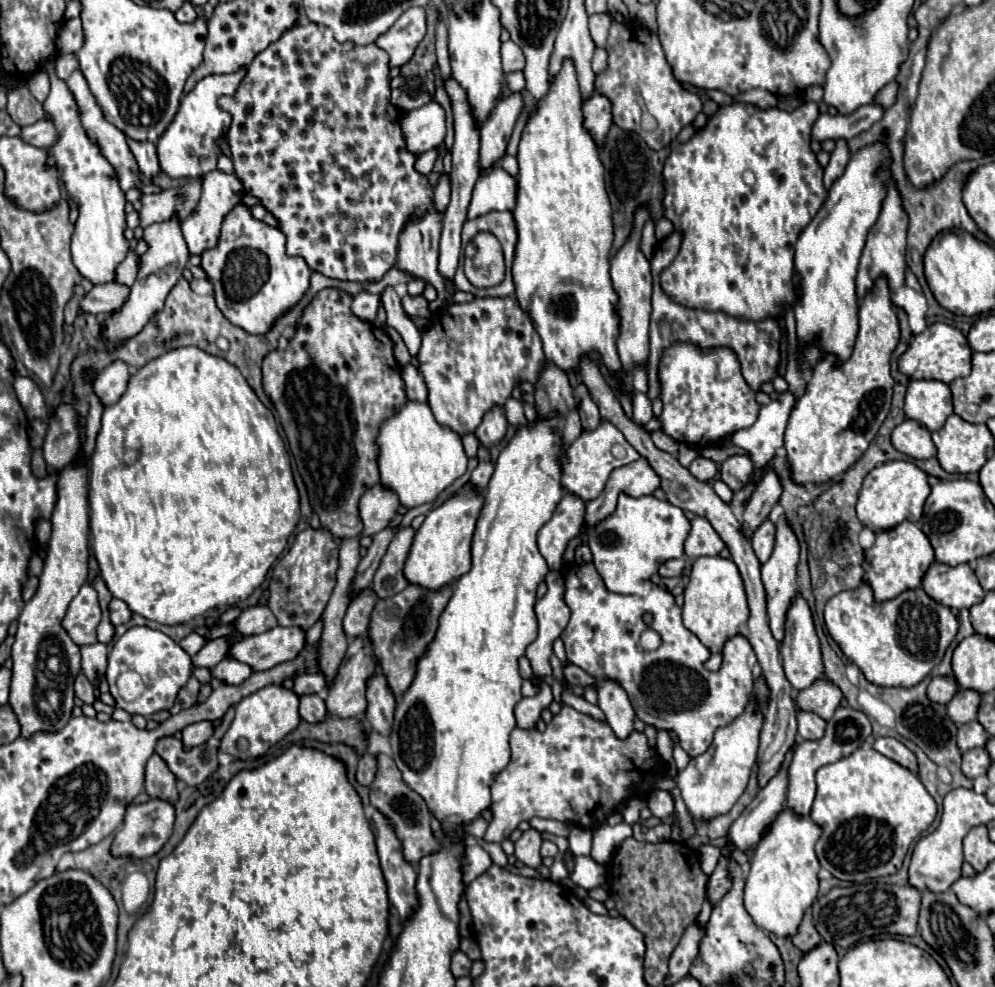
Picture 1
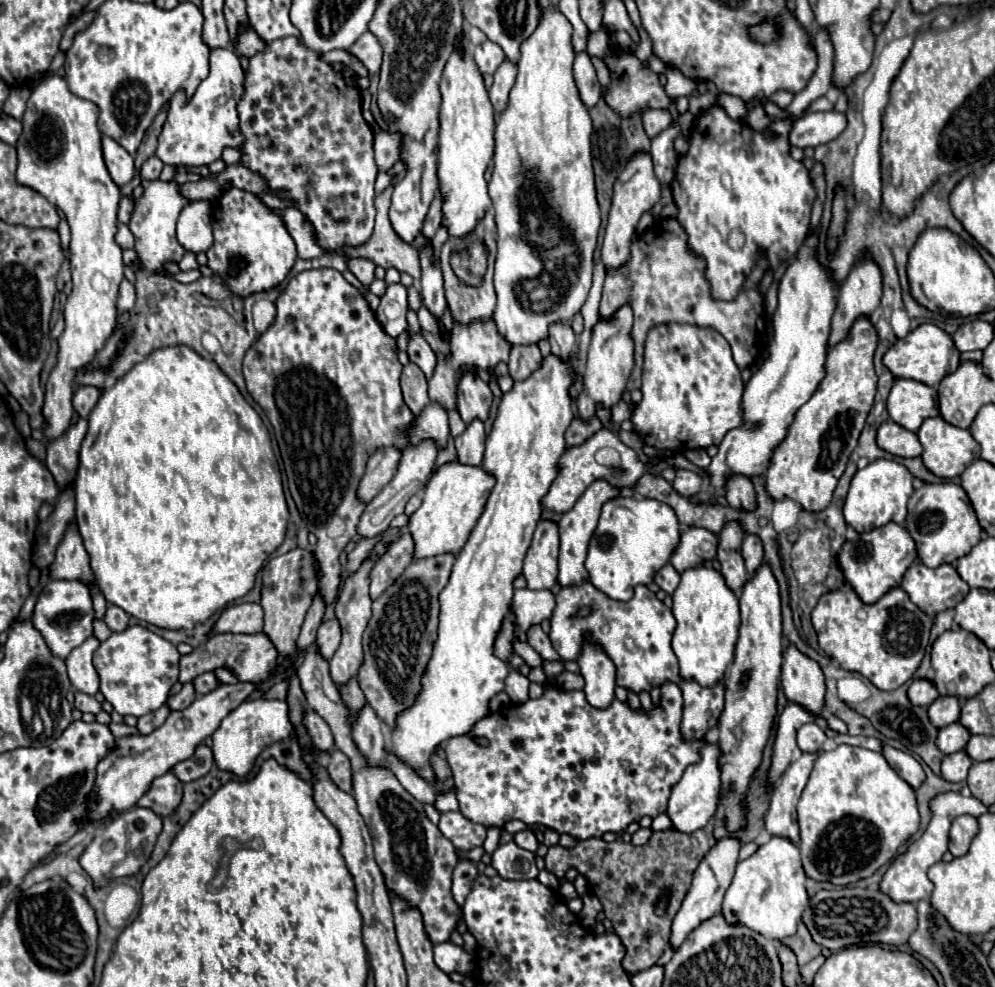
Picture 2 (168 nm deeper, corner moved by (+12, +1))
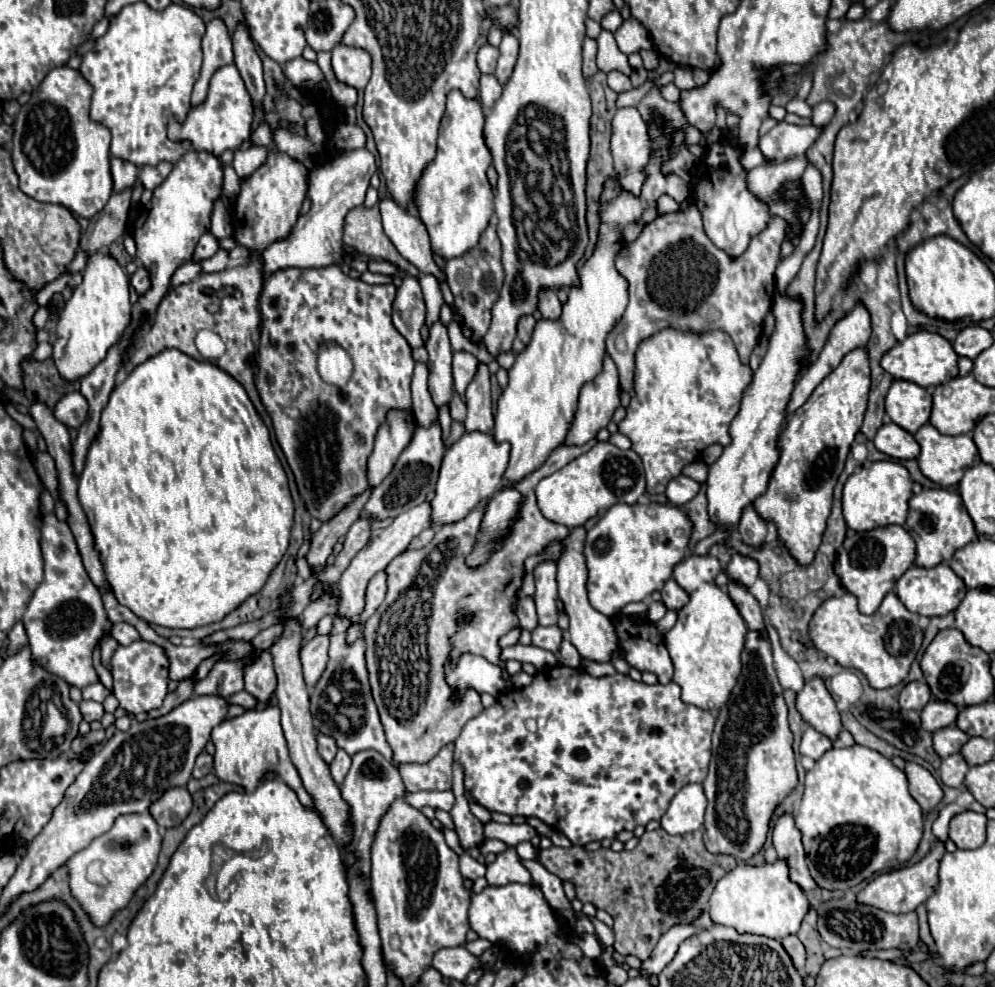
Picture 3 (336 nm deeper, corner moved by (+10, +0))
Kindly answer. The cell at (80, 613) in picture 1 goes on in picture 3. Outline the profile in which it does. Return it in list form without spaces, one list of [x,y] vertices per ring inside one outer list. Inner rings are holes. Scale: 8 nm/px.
[[[54,514],[44,516],[40,544],[44,554],[44,582],[36,588],[22,618],[34,662],[62,676],[76,688],[94,684],[96,670],[92,666],[92,648],[110,624],[100,592],[82,566],[76,540],[66,522],[56,520]]]

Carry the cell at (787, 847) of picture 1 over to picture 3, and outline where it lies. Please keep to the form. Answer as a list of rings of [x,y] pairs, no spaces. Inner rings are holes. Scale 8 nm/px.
[[[780,858],[774,864],[736,866],[722,880],[718,880],[710,896],[710,918],[714,920],[714,924],[732,926],[738,932],[760,934],[774,940],[782,940],[790,934],[796,934],[806,912],[806,894],[796,882],[790,880],[788,860]]]

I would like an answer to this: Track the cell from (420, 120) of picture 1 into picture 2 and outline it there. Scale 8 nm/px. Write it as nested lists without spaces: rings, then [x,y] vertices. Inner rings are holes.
[[[378,131],[374,137],[374,159],[378,171],[390,169],[398,159],[402,151],[402,135],[386,135],[386,131]]]

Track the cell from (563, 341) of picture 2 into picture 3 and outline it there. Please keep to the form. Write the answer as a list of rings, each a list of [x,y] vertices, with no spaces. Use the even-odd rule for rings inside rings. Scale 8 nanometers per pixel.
[[[552,290],[542,292],[542,296],[540,296],[540,304],[538,304],[538,310],[540,310],[542,318],[546,318],[546,320],[558,320],[560,314],[562,314],[562,304],[560,304],[556,292],[552,292]]]

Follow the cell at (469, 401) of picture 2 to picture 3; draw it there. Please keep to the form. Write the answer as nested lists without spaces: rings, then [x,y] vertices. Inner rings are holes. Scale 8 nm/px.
[[[454,352],[452,360],[452,374],[454,374],[454,390],[460,394],[462,400],[466,400],[466,388],[474,380],[478,372],[478,358],[468,352]]]

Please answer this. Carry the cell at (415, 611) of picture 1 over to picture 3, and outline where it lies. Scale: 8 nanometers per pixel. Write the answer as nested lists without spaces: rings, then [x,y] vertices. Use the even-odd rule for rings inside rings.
[[[592,438],[584,446],[558,446],[542,468],[518,484],[518,490],[524,494],[518,524],[514,524],[514,532],[510,540],[506,540],[502,552],[494,552],[490,564],[476,570],[464,564],[474,546],[474,536],[486,508],[486,504],[482,504],[482,508],[470,512],[466,520],[440,528],[426,548],[404,552],[386,566],[388,592],[384,602],[364,624],[364,640],[372,696],[398,764],[430,762],[446,744],[458,738],[458,732],[470,718],[484,710],[480,694],[476,692],[466,692],[462,704],[450,704],[450,688],[446,688],[444,682],[446,656],[458,656],[458,652],[470,650],[492,664],[500,662],[502,648],[498,640],[510,628],[518,626],[512,602],[522,586],[524,560],[542,552],[550,542],[562,540],[568,532],[566,526],[542,516],[536,506],[534,486],[544,476],[550,476],[550,472],[556,472],[570,460],[588,452],[596,442],[598,440]],[[462,614],[472,614],[472,624],[458,624]]]

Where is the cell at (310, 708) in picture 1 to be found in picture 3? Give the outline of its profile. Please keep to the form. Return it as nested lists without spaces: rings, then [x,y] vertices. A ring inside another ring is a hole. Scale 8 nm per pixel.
[[[318,734],[318,750],[320,750],[320,756],[330,764],[332,762],[332,758],[336,756],[336,750],[338,750],[338,746],[336,746],[336,740],[332,738],[332,736],[326,736],[326,734]]]

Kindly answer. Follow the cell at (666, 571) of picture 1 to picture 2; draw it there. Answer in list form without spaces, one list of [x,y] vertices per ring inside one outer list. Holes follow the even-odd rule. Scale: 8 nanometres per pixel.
[[[668,563],[668,565],[664,565],[658,573],[656,573],[656,585],[660,587],[660,589],[664,589],[668,595],[672,595],[674,591],[676,591],[676,587],[678,587],[678,583],[680,583],[680,575],[678,575],[678,571]]]

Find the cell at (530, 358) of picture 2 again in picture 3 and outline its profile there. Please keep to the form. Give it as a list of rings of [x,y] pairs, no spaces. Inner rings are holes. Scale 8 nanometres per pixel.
[[[524,316],[518,324],[518,336],[514,340],[514,346],[512,346],[512,352],[514,354],[520,354],[532,340],[532,332],[534,332],[534,326],[536,326],[536,320],[534,316]]]

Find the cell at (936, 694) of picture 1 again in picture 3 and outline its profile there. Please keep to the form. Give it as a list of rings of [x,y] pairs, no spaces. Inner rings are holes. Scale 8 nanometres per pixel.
[[[910,682],[900,692],[900,704],[906,710],[922,710],[930,702],[930,688],[926,682]]]

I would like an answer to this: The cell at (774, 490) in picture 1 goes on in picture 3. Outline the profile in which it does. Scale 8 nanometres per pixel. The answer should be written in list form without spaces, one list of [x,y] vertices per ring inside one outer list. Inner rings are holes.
[[[728,580],[728,594],[734,600],[736,608],[740,610],[742,618],[746,620],[748,628],[762,628],[762,632],[764,632],[762,612],[760,612],[760,606],[758,606],[756,598],[750,594],[750,590],[746,586],[742,586],[740,582]]]

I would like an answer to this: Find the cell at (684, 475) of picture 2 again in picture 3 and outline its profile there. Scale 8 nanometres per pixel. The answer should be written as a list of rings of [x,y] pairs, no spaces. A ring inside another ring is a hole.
[[[676,476],[674,480],[670,480],[668,488],[666,488],[666,496],[672,504],[676,506],[682,506],[686,502],[690,502],[692,498],[696,498],[696,494],[700,492],[700,484],[692,478],[686,478],[686,476]]]

